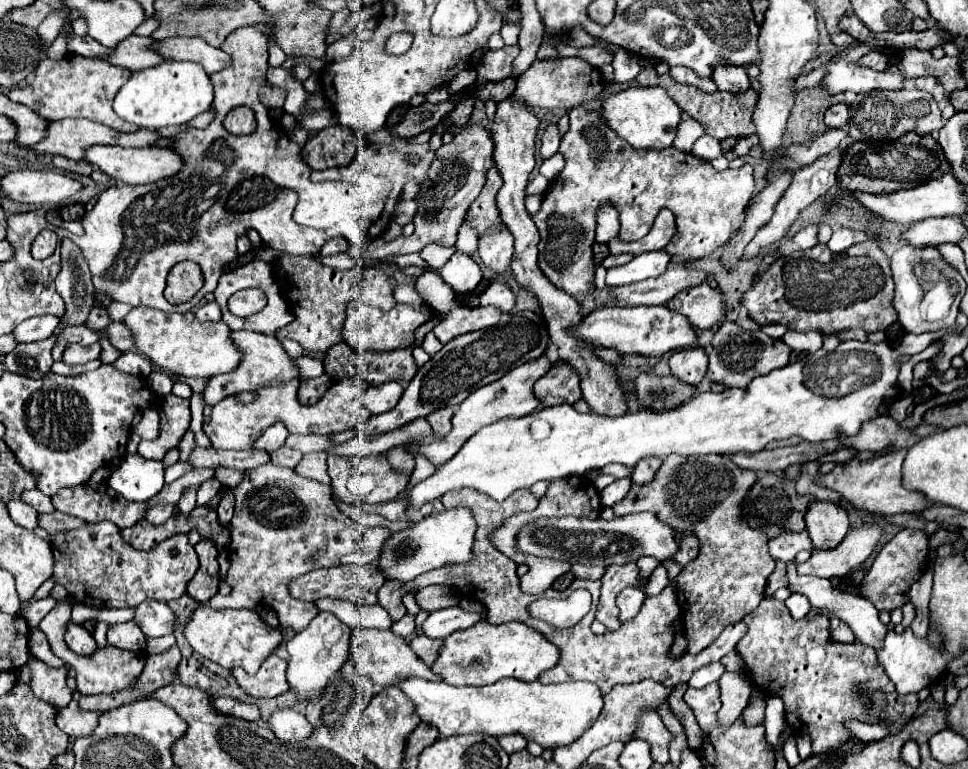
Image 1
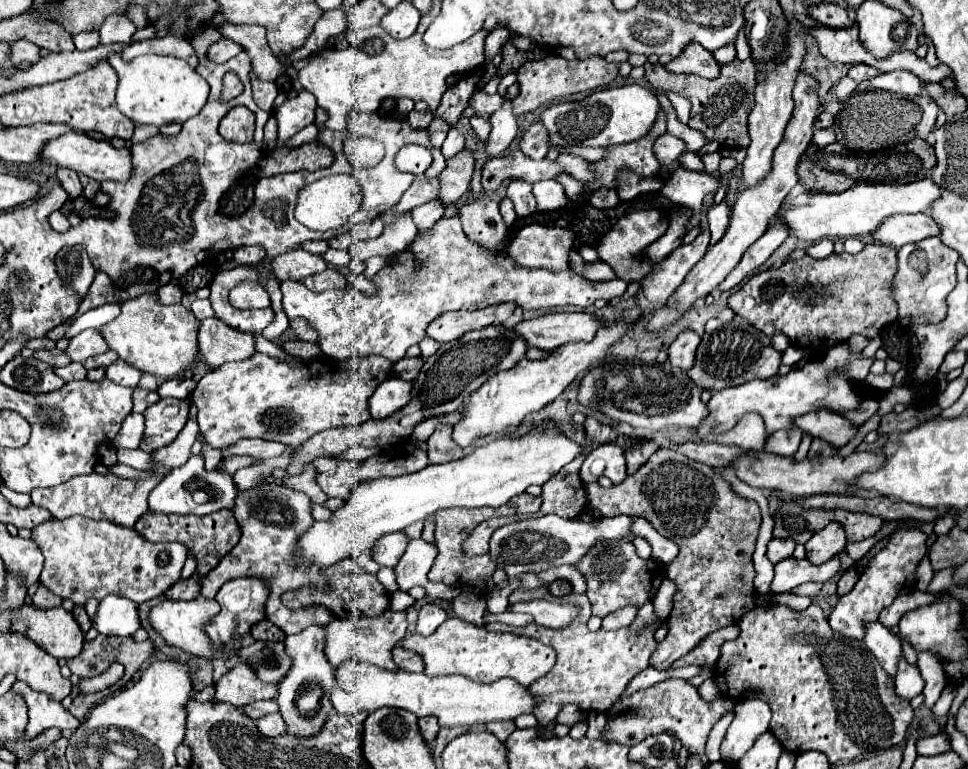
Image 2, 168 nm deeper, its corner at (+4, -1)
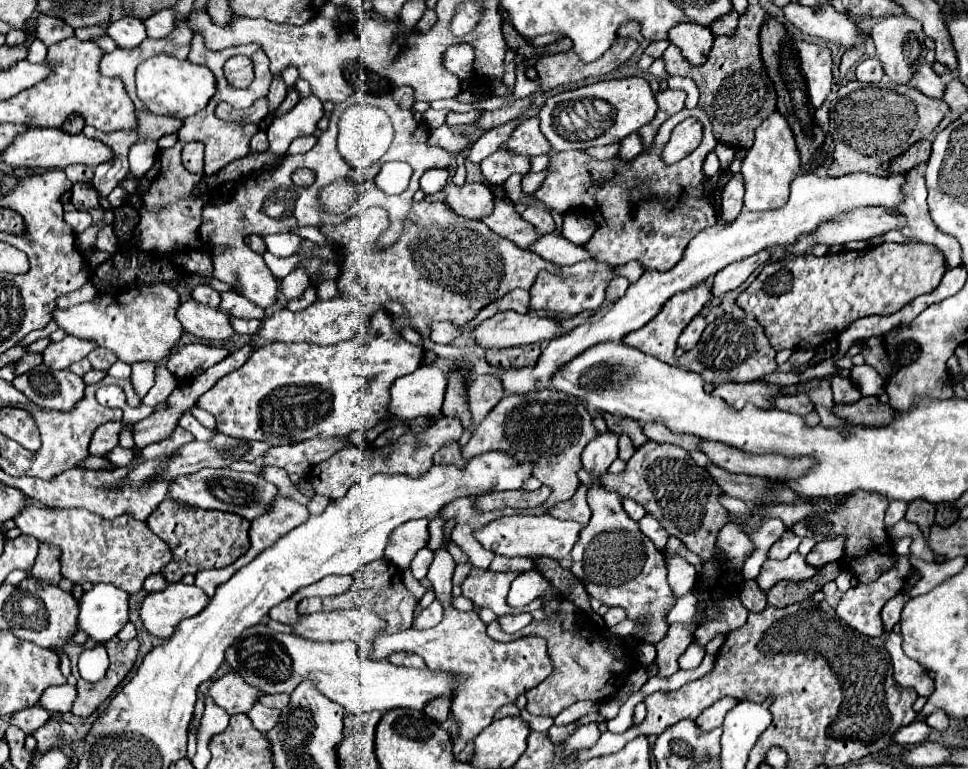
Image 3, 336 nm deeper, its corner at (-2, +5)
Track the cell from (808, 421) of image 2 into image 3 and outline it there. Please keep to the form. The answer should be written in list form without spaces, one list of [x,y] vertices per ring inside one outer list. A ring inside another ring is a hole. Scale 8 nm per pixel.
[[[799,393],[799,395],[791,395],[791,397],[777,397],[775,403],[773,403],[777,409],[783,409],[783,411],[789,411],[789,413],[797,413],[801,417],[809,415],[815,411],[815,405],[813,401],[809,399],[809,395],[805,393]]]

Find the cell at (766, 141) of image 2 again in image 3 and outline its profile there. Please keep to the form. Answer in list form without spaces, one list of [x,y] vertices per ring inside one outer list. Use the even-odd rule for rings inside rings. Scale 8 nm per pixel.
[[[773,111],[755,131],[755,143],[743,161],[741,175],[745,179],[745,207],[749,211],[765,211],[771,207],[781,207],[787,201],[789,185],[799,175],[799,151],[795,147],[793,131],[787,119]]]

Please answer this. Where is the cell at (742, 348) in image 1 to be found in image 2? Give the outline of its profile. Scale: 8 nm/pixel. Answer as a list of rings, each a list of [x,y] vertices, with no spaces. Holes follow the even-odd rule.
[[[711,319],[705,325],[705,335],[699,343],[695,365],[687,371],[687,375],[701,387],[709,391],[721,391],[725,387],[743,385],[751,379],[769,379],[777,375],[777,369],[781,365],[781,353],[773,349],[771,339],[755,329],[745,319],[733,319],[733,321],[719,321]]]

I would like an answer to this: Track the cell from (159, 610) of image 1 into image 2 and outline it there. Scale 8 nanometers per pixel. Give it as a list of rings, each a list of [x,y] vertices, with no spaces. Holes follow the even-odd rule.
[[[111,593],[99,601],[91,623],[101,635],[133,635],[139,629],[137,603]]]

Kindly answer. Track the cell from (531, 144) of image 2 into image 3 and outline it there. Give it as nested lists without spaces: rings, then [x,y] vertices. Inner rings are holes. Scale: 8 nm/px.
[[[695,107],[683,109],[669,117],[661,125],[651,151],[641,153],[631,163],[623,163],[617,157],[609,161],[595,161],[583,150],[557,153],[549,147],[547,139],[539,131],[539,117],[525,119],[511,133],[503,147],[523,155],[550,156],[548,175],[535,195],[557,213],[565,213],[567,209],[579,205],[589,207],[595,213],[593,217],[599,227],[587,243],[587,249],[591,255],[595,255],[597,261],[609,265],[627,265],[629,261],[639,261],[645,271],[669,271],[683,259],[689,241],[703,229],[717,223],[713,205],[709,201],[697,201],[705,183],[703,161],[715,145],[717,141],[711,133],[711,121],[699,107]],[[687,117],[695,117],[703,125],[703,143],[679,163],[665,165],[659,153],[669,141],[673,127]],[[649,199],[655,199],[655,203],[649,203]],[[631,203],[639,203],[639,207],[629,207]]]

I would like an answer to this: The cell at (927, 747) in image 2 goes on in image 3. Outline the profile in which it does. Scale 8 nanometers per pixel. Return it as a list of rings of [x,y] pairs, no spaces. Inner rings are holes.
[[[913,721],[911,725],[901,727],[895,733],[895,743],[899,743],[899,745],[921,745],[921,743],[929,741],[929,735],[931,735],[931,727],[927,723]]]

